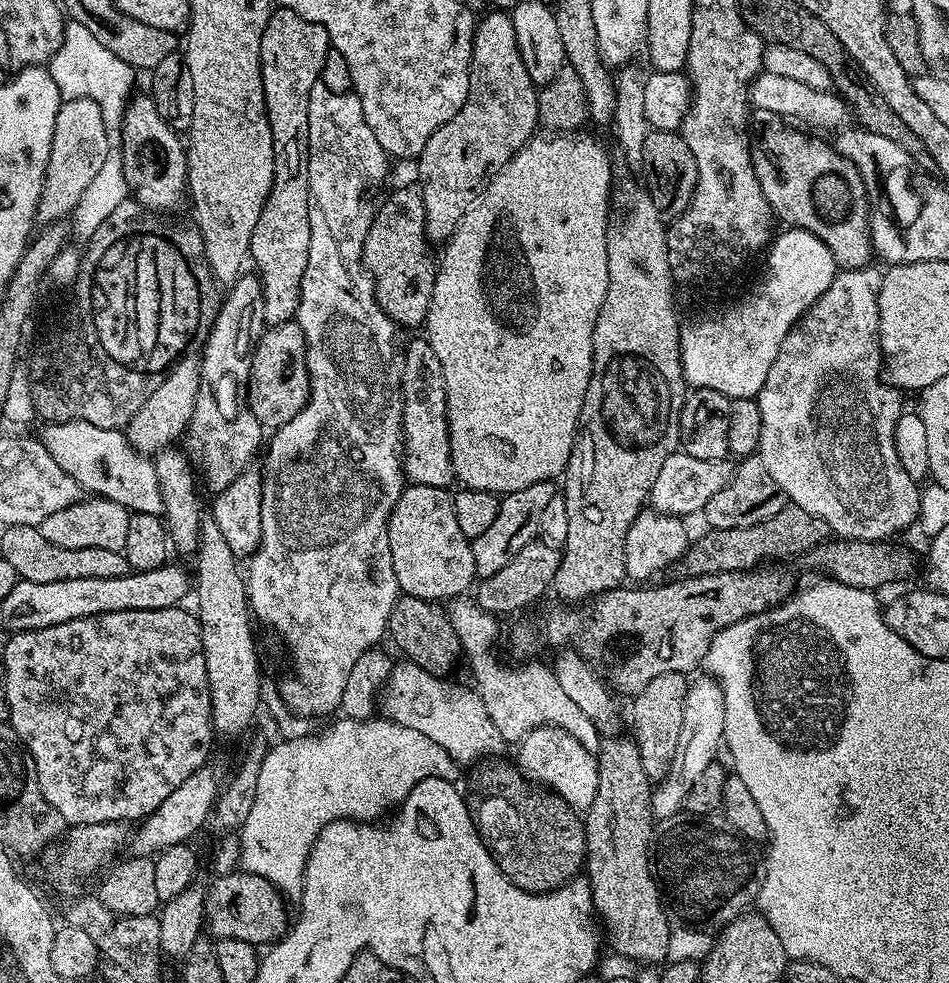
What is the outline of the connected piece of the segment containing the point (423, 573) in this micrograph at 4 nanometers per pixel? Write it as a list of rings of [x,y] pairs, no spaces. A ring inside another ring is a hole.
[[[409,483],[398,498],[388,519],[388,537],[390,562],[394,562],[394,574],[403,595],[448,602],[463,597],[467,593],[464,591],[473,587],[477,579],[474,550],[466,534],[458,530],[452,498],[448,488],[413,483]]]

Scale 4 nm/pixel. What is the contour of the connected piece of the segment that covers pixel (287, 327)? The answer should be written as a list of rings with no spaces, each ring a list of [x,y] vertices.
[[[289,322],[278,324],[267,329],[268,333],[261,335],[255,341],[252,353],[252,377],[248,380],[248,396],[250,397],[250,410],[258,417],[265,429],[275,430],[290,422],[294,414],[298,414],[306,406],[308,395],[312,392],[312,383],[308,377],[308,362],[304,331],[299,324]]]

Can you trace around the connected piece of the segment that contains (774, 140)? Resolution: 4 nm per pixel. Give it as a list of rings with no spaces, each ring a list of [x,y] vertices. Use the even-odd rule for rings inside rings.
[[[771,114],[763,119],[764,129],[751,149],[752,165],[773,213],[779,219],[781,216],[785,225],[806,230],[826,242],[841,269],[865,267],[874,256],[868,220],[870,192],[856,163],[828,144],[811,144],[792,132],[783,132],[781,121]]]

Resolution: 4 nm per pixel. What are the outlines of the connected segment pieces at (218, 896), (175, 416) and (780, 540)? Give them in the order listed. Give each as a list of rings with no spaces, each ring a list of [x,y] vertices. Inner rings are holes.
[[[233,870],[227,874],[217,875],[211,886],[207,887],[204,898],[204,919],[207,932],[213,939],[225,940],[237,938],[257,946],[276,943],[287,932],[290,916],[286,912],[283,893],[268,879],[245,870]]]
[[[189,354],[182,357],[172,365],[170,374],[146,402],[142,402],[142,410],[134,414],[129,422],[126,435],[128,441],[145,454],[161,452],[163,448],[175,445],[176,440],[185,435],[188,431],[188,423],[192,421],[194,414],[194,402],[198,398],[198,386],[200,385],[200,361],[201,357],[196,354]]]
[[[788,502],[764,522],[754,522],[754,526],[738,526],[738,530],[708,528],[705,533],[697,540],[695,537],[684,553],[682,567],[688,576],[709,576],[711,572],[742,572],[772,562],[768,560],[800,556],[808,551],[811,553],[829,539],[830,529],[817,516]]]

